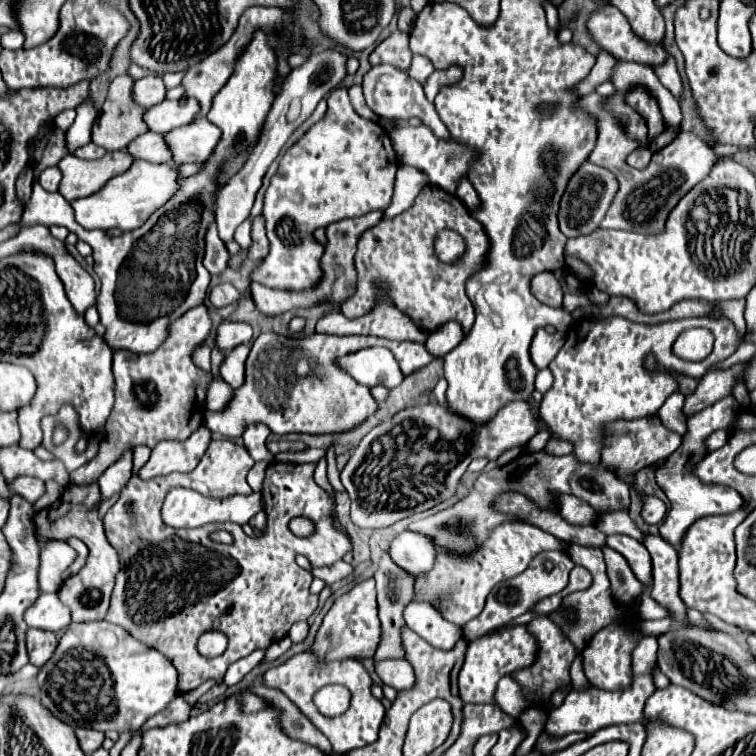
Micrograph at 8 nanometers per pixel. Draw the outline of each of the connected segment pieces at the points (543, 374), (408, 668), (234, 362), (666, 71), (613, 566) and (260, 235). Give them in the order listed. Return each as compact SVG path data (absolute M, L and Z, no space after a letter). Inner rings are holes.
M540 369L540 371L536 373L536 389L538 389L540 393L546 393L548 387L552 387L552 373L550 373L548 369Z
M390 659L390 661L380 661L376 663L376 673L380 675L380 679L398 689L398 691L406 691L406 689L412 689L414 683L416 683L416 677L414 677L414 669L408 661L404 659Z
M244 343L244 345L238 345L236 349L232 349L222 367L220 367L220 377L232 385L234 389L242 387L244 385L244 365L246 365L246 359L248 359L248 353L250 353L250 343Z
M668 53L668 59L662 63L662 65L658 65L658 67L654 67L654 73L658 75L658 79L660 79L660 83L672 93L672 95L680 95L680 91L682 91L682 79L680 79L680 75L678 75L678 71L676 71L676 63L674 63L674 57Z
M602 547L606 559L606 571L612 585L612 595L620 601L634 601L642 593L642 583L634 577L626 559L610 547Z
M258 215L254 217L254 225L252 225L252 245L248 247L248 257L252 261L262 261L266 255L268 255L268 239L264 229L264 217Z

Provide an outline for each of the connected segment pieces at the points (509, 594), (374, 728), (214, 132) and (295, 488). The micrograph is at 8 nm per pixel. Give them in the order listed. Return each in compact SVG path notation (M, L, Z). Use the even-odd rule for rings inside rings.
M542 551L542 553L538 553L520 575L494 585L494 589L486 597L486 605L484 605L482 613L462 627L464 637L468 641L474 641L480 635L486 635L490 629L502 627L504 623L508 623L508 621L516 619L518 615L530 611L532 605L536 605L536 601L562 591L564 583L568 583L568 573L572 571L572 567L574 567L574 563L568 557L568 553L564 553L564 551Z
M298 653L290 659L286 659L284 663L280 663L278 667L270 669L264 675L264 683L272 689L282 691L290 701L294 701L300 711L330 739L332 743L332 751L338 755L344 755L352 749L370 745L372 741L376 741L378 737L378 729L380 723L384 719L384 705L372 695L372 679L368 675L368 671L364 669L364 665L360 661L342 661L342 663L320 663L320 659L316 659L310 653ZM328 683L340 683L344 687L350 689L352 693L352 703L350 709L340 715L340 717L324 717L318 713L312 697L314 693L328 685Z
M198 117L192 123L166 133L166 141L172 149L176 163L204 163L214 153L222 131L206 117Z
M210 441L204 457L200 459L198 467L192 473L170 473L168 477L154 477L154 479L140 479L132 477L128 485L120 491L120 499L110 507L110 511L104 515L104 531L110 541L110 545L118 551L122 569L116 577L116 589L112 593L112 603L106 615L106 621L116 623L124 627L134 639L140 643L154 647L162 655L168 655L172 659L174 667L178 669L178 691L188 693L196 689L198 685L214 679L216 683L222 683L226 669L252 653L254 649L266 649L274 641L282 639L292 623L308 619L316 605L318 605L318 595L312 595L308 589L308 571L298 567L294 557L302 553L308 557L312 567L324 567L332 565L338 559L342 559L348 551L352 551L352 541L350 537L334 527L334 501L332 497L314 481L314 463L304 463L304 465L294 465L294 463L272 463L266 469L266 485L272 493L272 501L266 505L266 531L258 537L248 537L242 527L236 523L208 523L206 527L198 529L184 529L184 541L182 539L182 529L168 529L160 517L160 507L162 501L172 487L186 487L192 491L198 491L206 497L214 499L224 499L230 495L248 495L252 493L250 485L246 483L246 475L250 467L254 465L254 459L246 451L244 445L238 445L234 441ZM294 517L306 517L314 523L314 533L308 537L296 537L290 529L288 523ZM226 529L232 533L234 543L232 545L220 545L210 541L208 533ZM218 629L230 637L228 649L224 655L216 659L202 657L196 649L196 641L200 637L200 631L210 631Z

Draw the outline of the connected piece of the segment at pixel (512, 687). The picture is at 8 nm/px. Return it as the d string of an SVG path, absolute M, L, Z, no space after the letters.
M506 675L506 677L502 677L498 681L494 697L496 697L494 705L498 709L504 709L504 713L514 717L514 719L518 719L522 709L528 705L524 695L522 695L522 691L520 691L520 687L518 687L518 683L510 675Z

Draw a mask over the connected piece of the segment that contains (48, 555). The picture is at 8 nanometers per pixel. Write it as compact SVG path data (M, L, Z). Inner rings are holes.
M48 541L40 553L40 591L58 591L62 585L62 573L74 563L76 551L66 541Z

